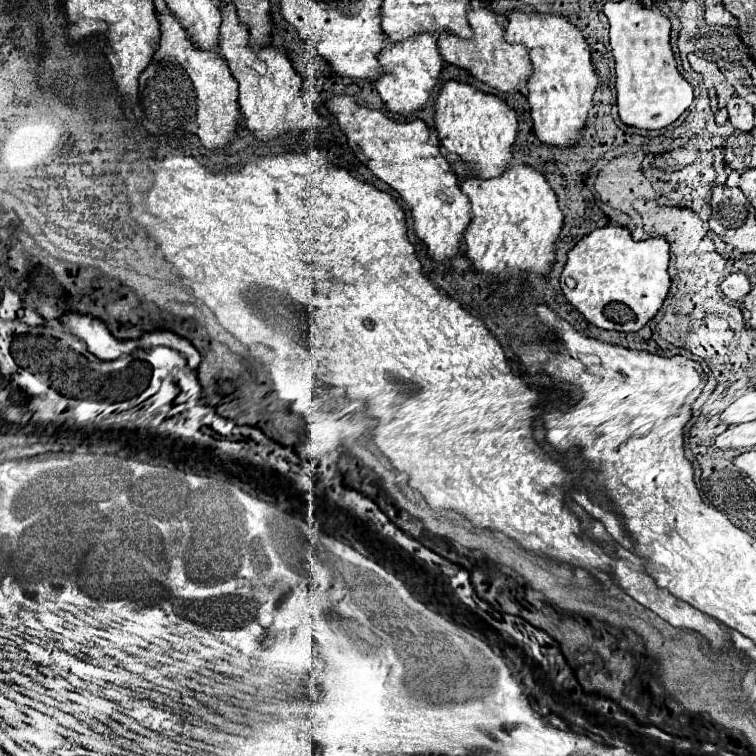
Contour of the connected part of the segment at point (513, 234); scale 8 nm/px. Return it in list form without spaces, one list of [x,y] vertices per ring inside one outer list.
[[[514,165],[504,175],[496,179],[474,179],[468,175],[468,179],[460,179],[460,189],[468,195],[472,203],[474,219],[468,225],[464,239],[466,239],[466,255],[474,263],[474,269],[478,273],[492,273],[498,297],[516,297],[522,289],[522,281],[518,279],[520,273],[536,273],[546,277],[550,273],[550,267],[556,257],[556,241],[562,231],[564,215],[558,207],[558,199],[554,191],[550,189],[548,181],[542,173],[536,169],[530,169],[528,165]]]

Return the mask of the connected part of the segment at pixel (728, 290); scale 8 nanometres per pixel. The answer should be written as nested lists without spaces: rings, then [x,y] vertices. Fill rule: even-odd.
[[[736,271],[736,273],[730,273],[730,275],[722,281],[720,287],[722,287],[722,291],[724,291],[724,295],[726,295],[728,299],[740,301],[740,299],[744,299],[744,295],[748,295],[748,291],[752,289],[752,283],[750,283],[750,279],[748,279],[744,273]]]

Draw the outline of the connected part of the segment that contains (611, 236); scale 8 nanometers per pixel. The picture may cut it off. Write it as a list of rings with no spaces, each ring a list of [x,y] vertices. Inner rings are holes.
[[[602,227],[592,231],[590,235],[582,237],[574,249],[568,251],[568,263],[562,273],[562,291],[566,299],[596,327],[600,329],[616,329],[624,333],[634,333],[640,331],[662,307],[668,291],[670,291],[670,275],[668,275],[668,261],[670,261],[670,251],[668,251],[668,241],[662,237],[652,237],[646,241],[634,241],[630,237],[630,231],[626,227]],[[566,279],[574,279],[576,287],[570,289],[564,285]]]

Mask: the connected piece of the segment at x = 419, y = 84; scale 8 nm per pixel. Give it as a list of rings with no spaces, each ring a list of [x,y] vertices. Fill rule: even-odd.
[[[424,33],[424,35],[416,35],[414,39],[406,39],[402,45],[392,45],[390,41],[386,41],[386,47],[380,53],[380,63],[384,75],[376,81],[376,89],[388,111],[408,119],[412,117],[412,113],[424,109],[432,91],[438,89],[444,59],[438,53],[436,37]]]

